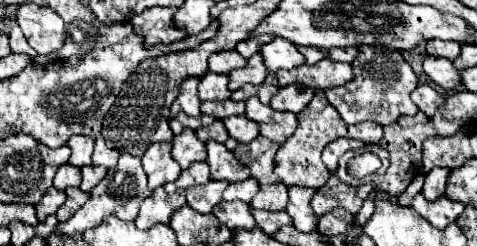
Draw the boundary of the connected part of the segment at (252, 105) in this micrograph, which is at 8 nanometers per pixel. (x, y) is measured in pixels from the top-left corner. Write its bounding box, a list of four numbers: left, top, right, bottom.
[246,97,298,143]

